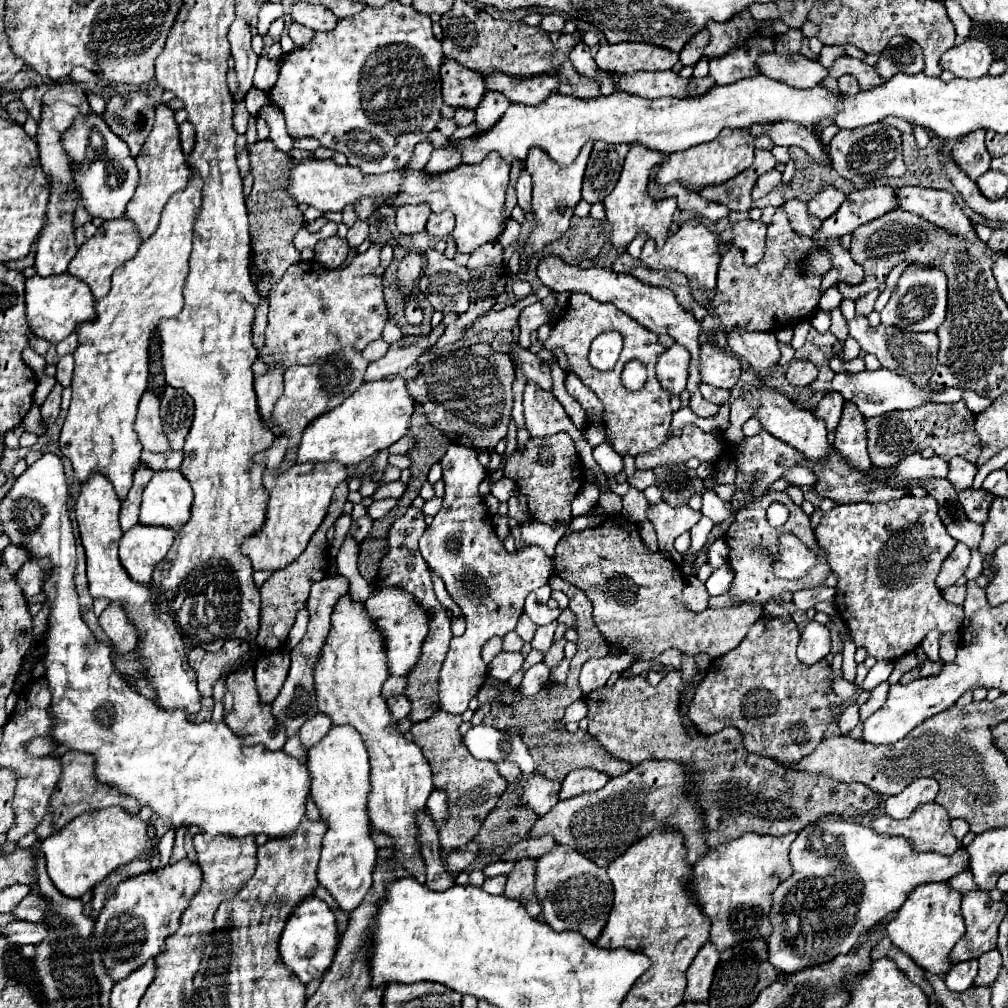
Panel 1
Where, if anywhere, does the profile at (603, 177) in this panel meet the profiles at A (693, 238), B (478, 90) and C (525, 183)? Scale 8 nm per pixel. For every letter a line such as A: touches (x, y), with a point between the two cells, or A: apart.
A: apart
B: apart
C: apart

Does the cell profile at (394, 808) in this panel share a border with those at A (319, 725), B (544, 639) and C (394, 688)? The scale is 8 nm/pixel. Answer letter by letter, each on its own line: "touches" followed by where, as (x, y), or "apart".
A: touches (328, 717)
B: apart
C: touches (381, 688)

